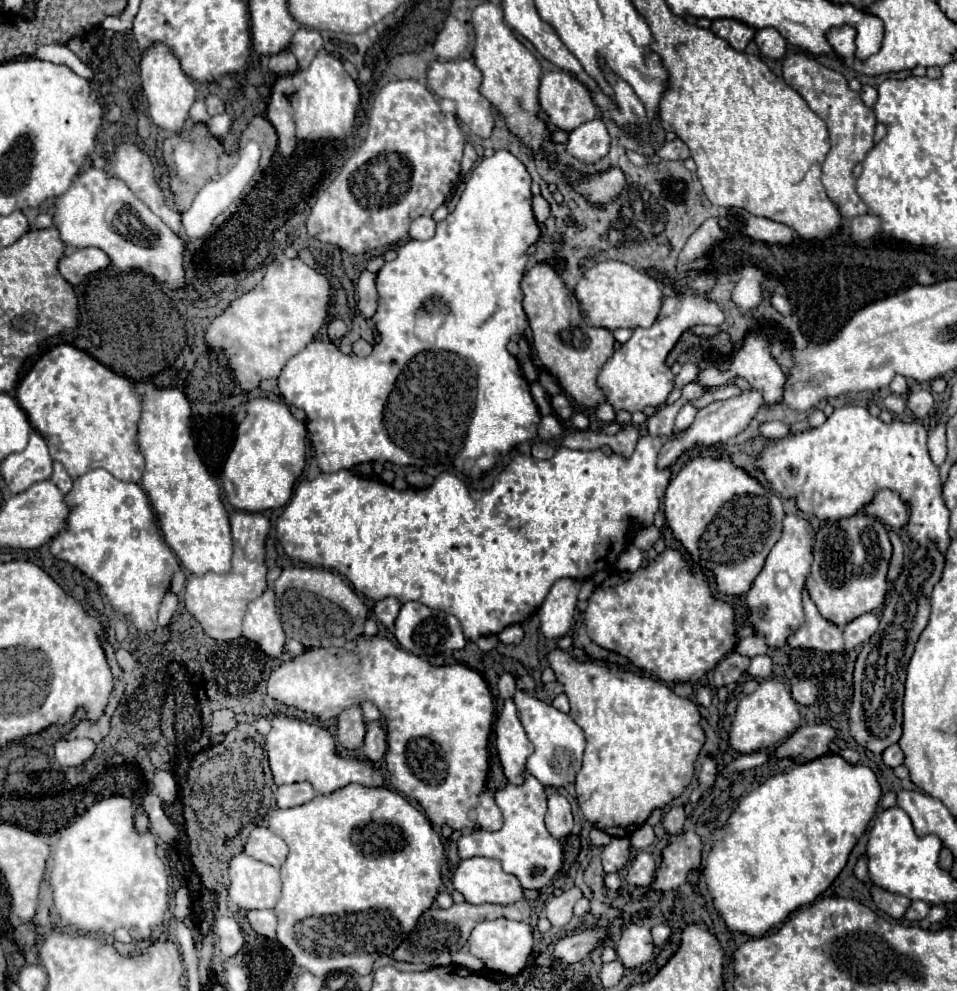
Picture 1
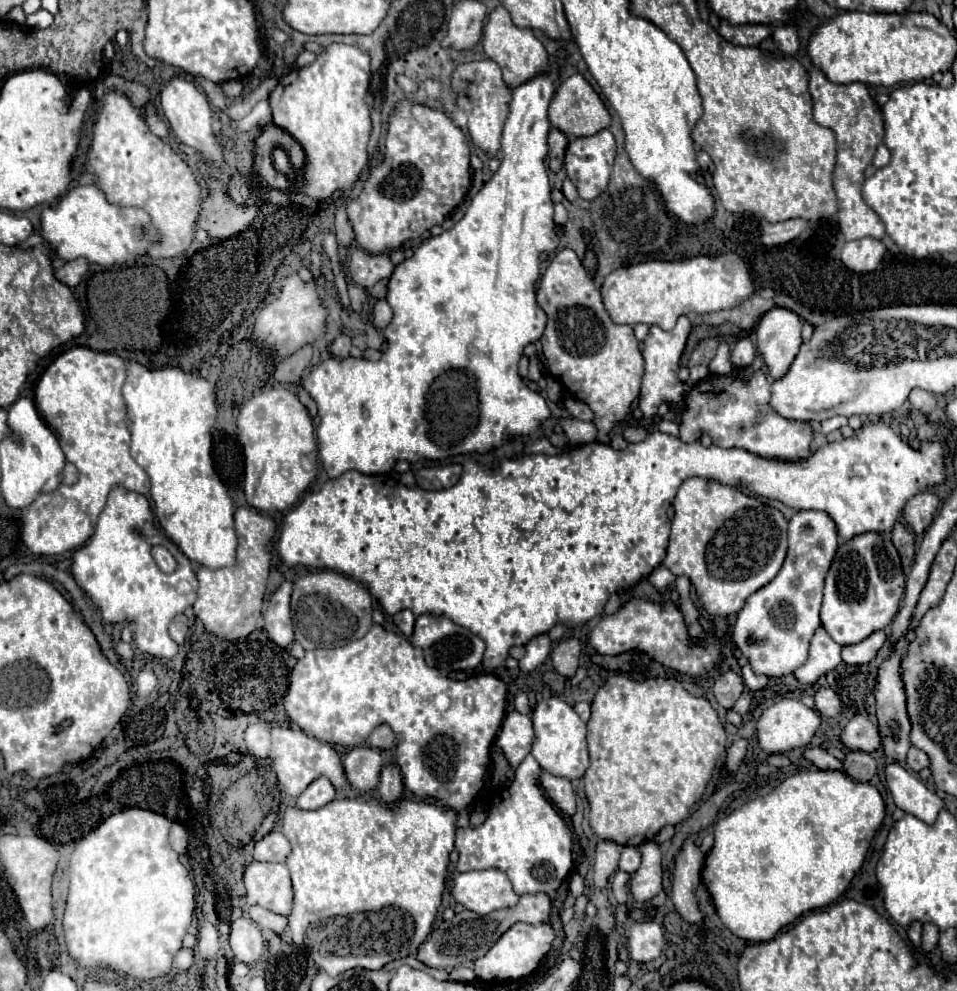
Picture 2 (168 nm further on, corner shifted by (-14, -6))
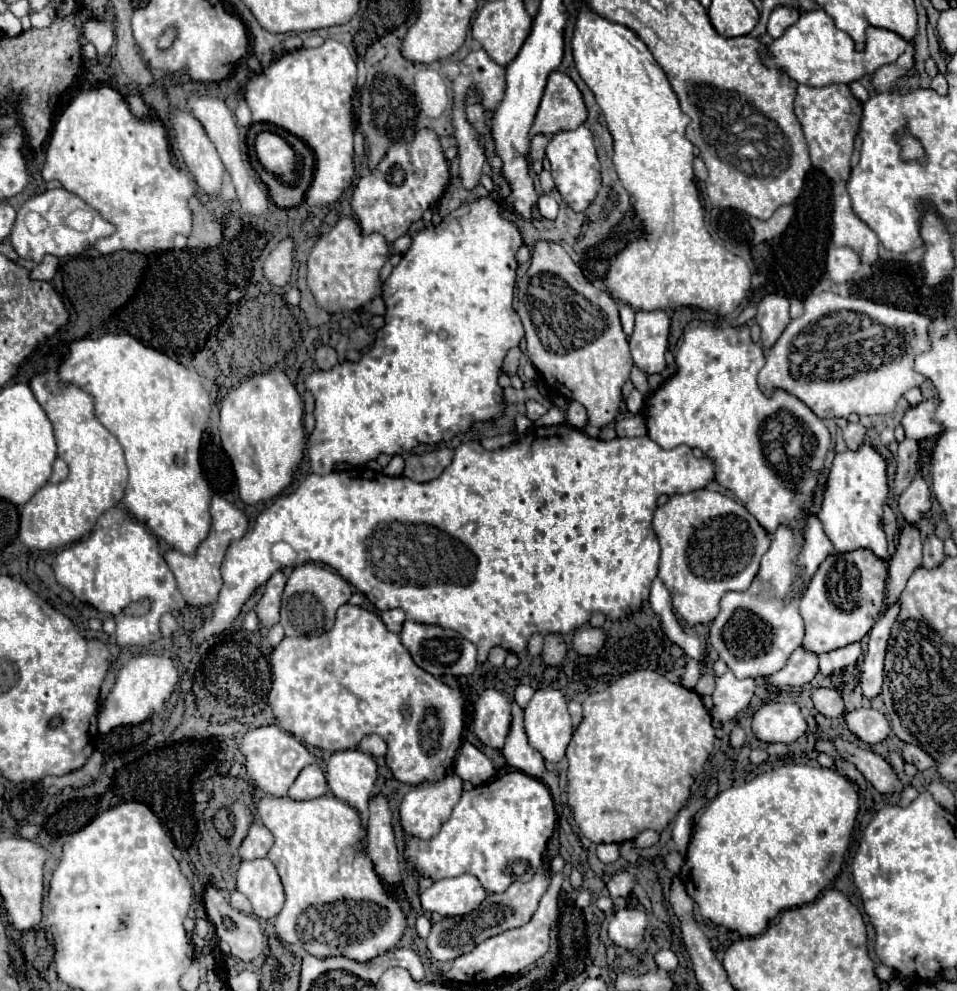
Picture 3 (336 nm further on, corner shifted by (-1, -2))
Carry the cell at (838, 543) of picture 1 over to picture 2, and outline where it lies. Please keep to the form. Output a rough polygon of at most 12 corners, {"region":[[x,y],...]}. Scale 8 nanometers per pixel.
{"region":[[888,532],[840,540],[820,620],[856,644],[894,620],[906,580]]}

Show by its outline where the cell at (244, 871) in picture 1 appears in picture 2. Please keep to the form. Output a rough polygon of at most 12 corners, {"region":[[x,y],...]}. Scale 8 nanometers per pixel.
{"region":[[250,862],[248,906],[288,916],[292,882],[284,864]]}

